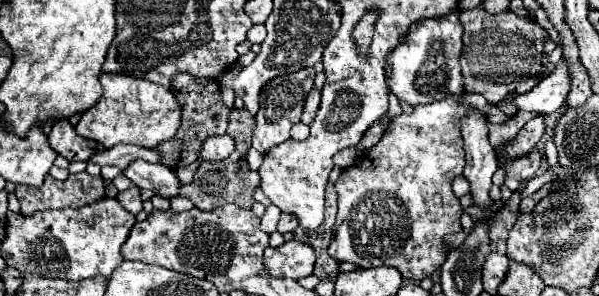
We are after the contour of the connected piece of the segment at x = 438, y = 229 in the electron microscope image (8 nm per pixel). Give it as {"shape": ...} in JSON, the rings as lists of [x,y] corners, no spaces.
{"shape":[[[466,92],[458,94],[458,96],[446,96],[444,100],[438,100],[438,102],[432,102],[432,104],[426,104],[426,106],[416,106],[412,110],[412,114],[398,114],[396,118],[392,118],[392,122],[388,124],[386,132],[382,134],[380,142],[376,146],[372,146],[370,150],[366,150],[362,154],[362,158],[358,160],[358,164],[350,166],[350,168],[344,168],[336,180],[336,192],[338,192],[338,216],[336,216],[336,226],[334,226],[334,240],[330,242],[328,246],[328,254],[338,260],[338,262],[352,262],[356,264],[358,268],[376,268],[376,266],[392,266],[392,268],[398,268],[402,278],[404,280],[424,280],[426,276],[430,276],[434,270],[440,268],[440,264],[446,260],[446,250],[442,246],[442,240],[446,234],[456,234],[462,230],[460,226],[460,214],[462,214],[462,208],[460,208],[460,202],[458,198],[454,196],[452,192],[452,180],[456,176],[462,176],[462,170],[464,170],[464,140],[462,140],[462,130],[460,130],[460,122],[464,116],[468,116],[470,112],[478,110],[474,108],[472,104],[464,104],[462,98],[464,98]]]}

